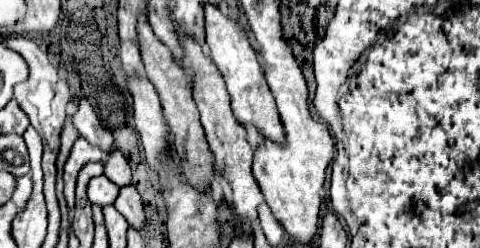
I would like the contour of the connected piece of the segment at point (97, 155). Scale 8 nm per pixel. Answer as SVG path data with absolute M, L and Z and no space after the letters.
M78 138L78 142L74 144L70 158L64 166L64 196L68 202L68 210L74 208L74 188L76 188L76 176L80 172L82 166L86 166L88 162L102 162L106 158L106 154L100 148L94 148L88 140Z

